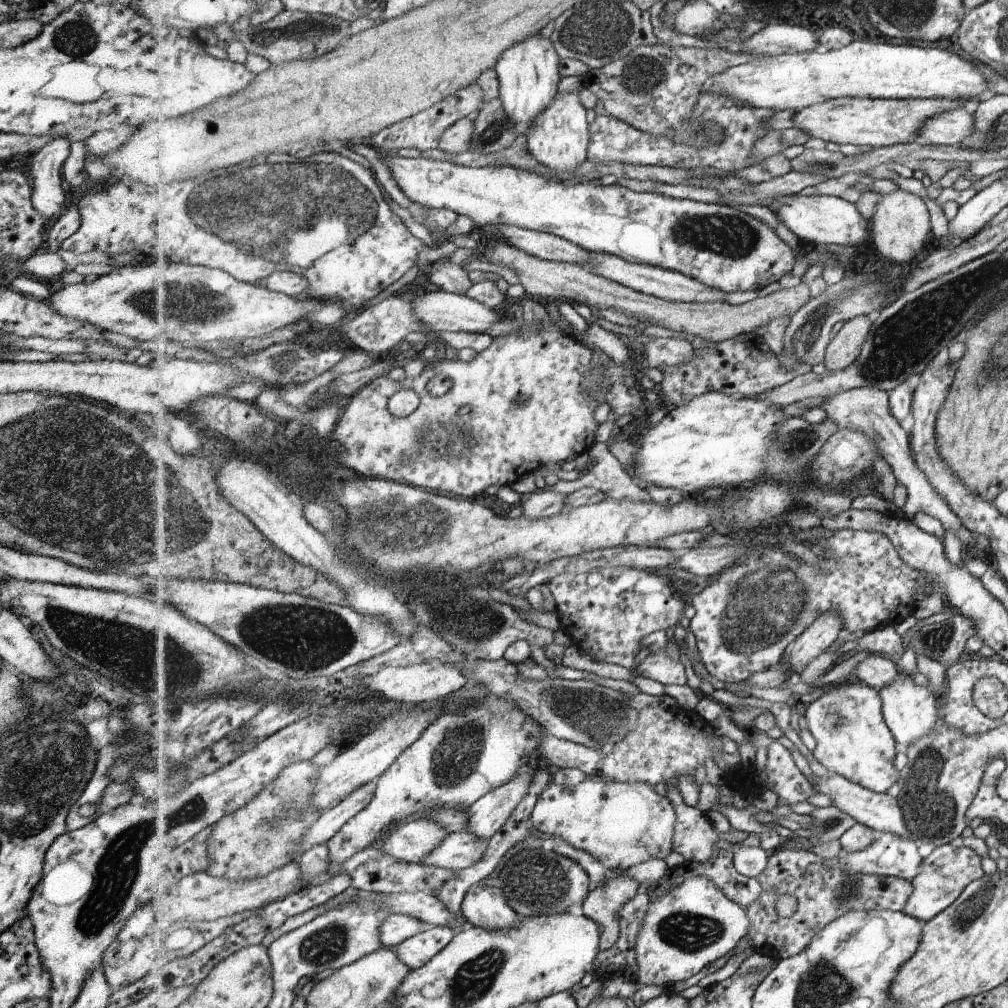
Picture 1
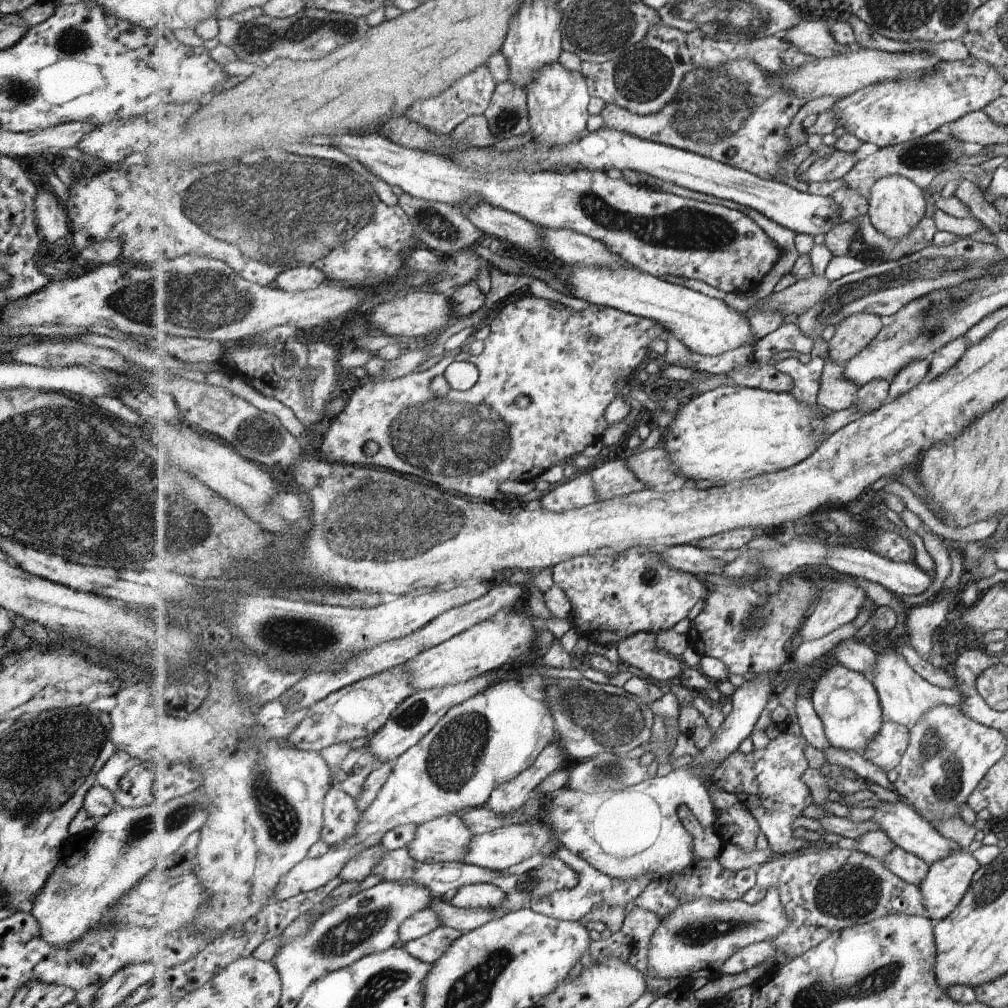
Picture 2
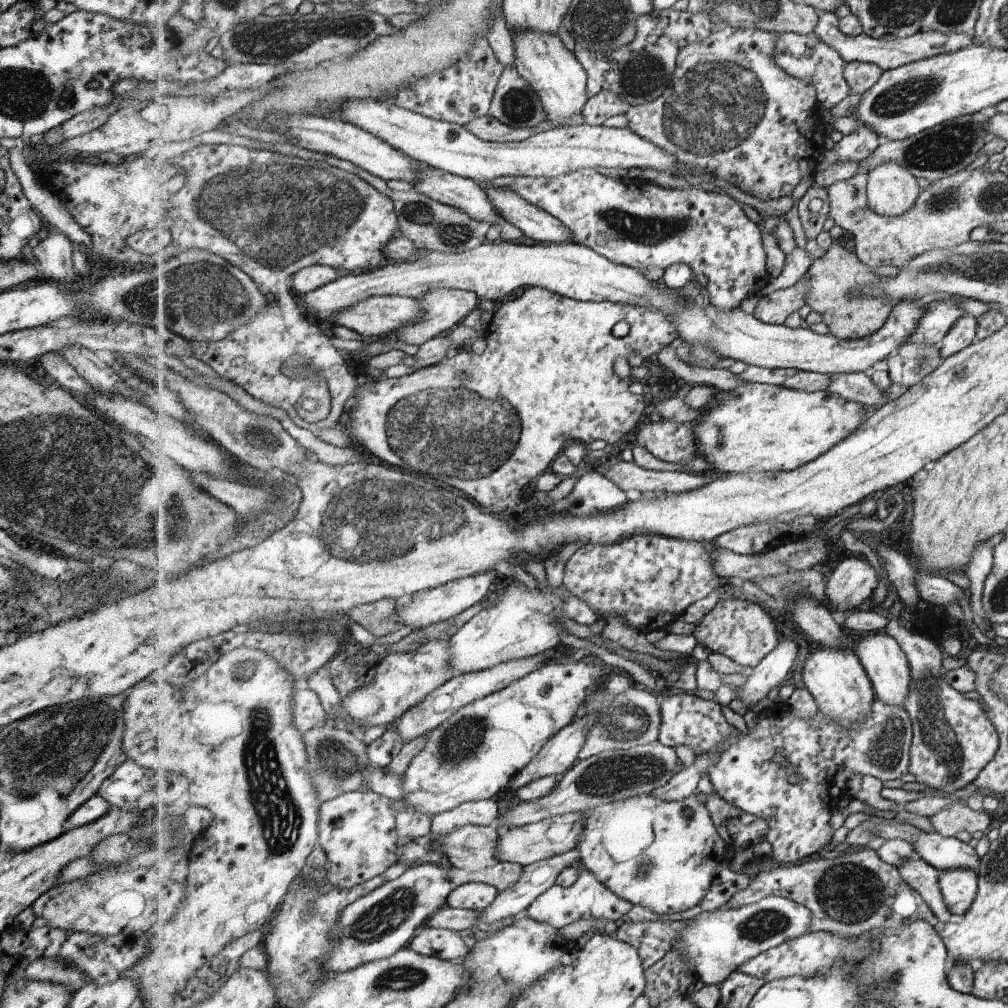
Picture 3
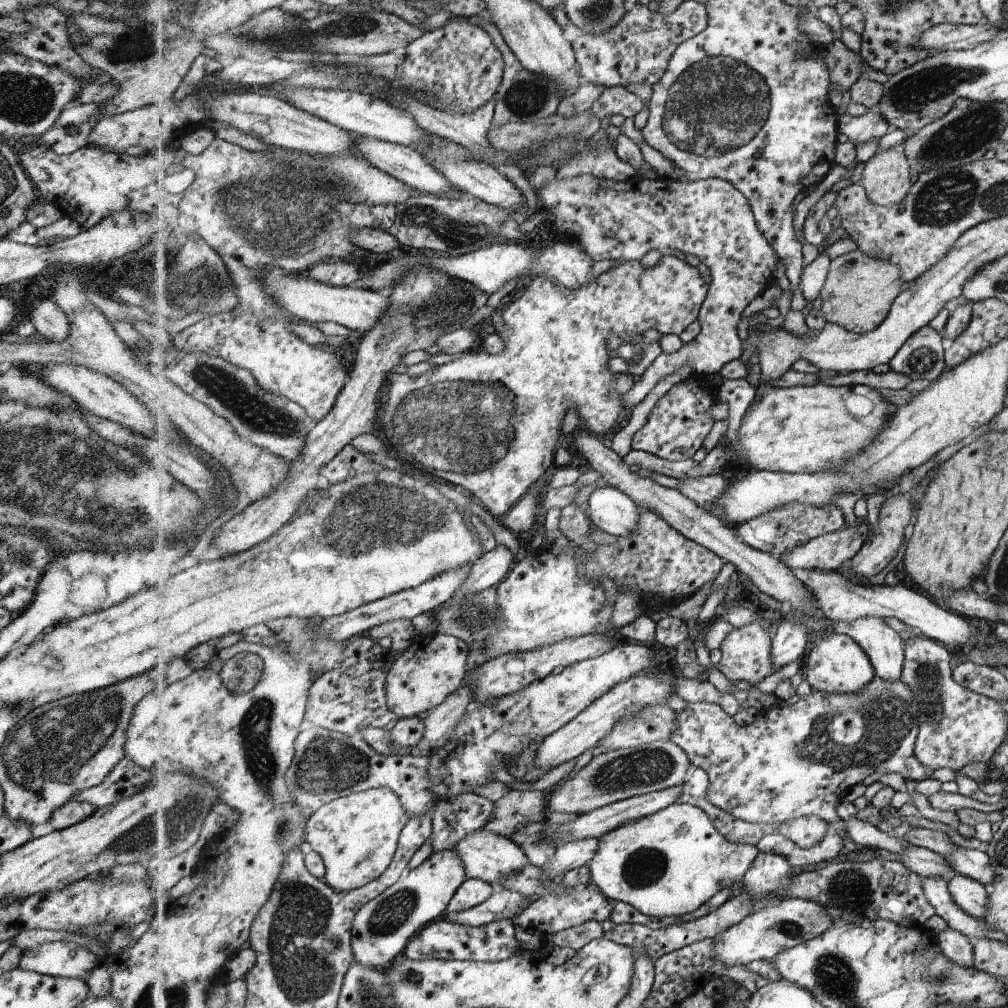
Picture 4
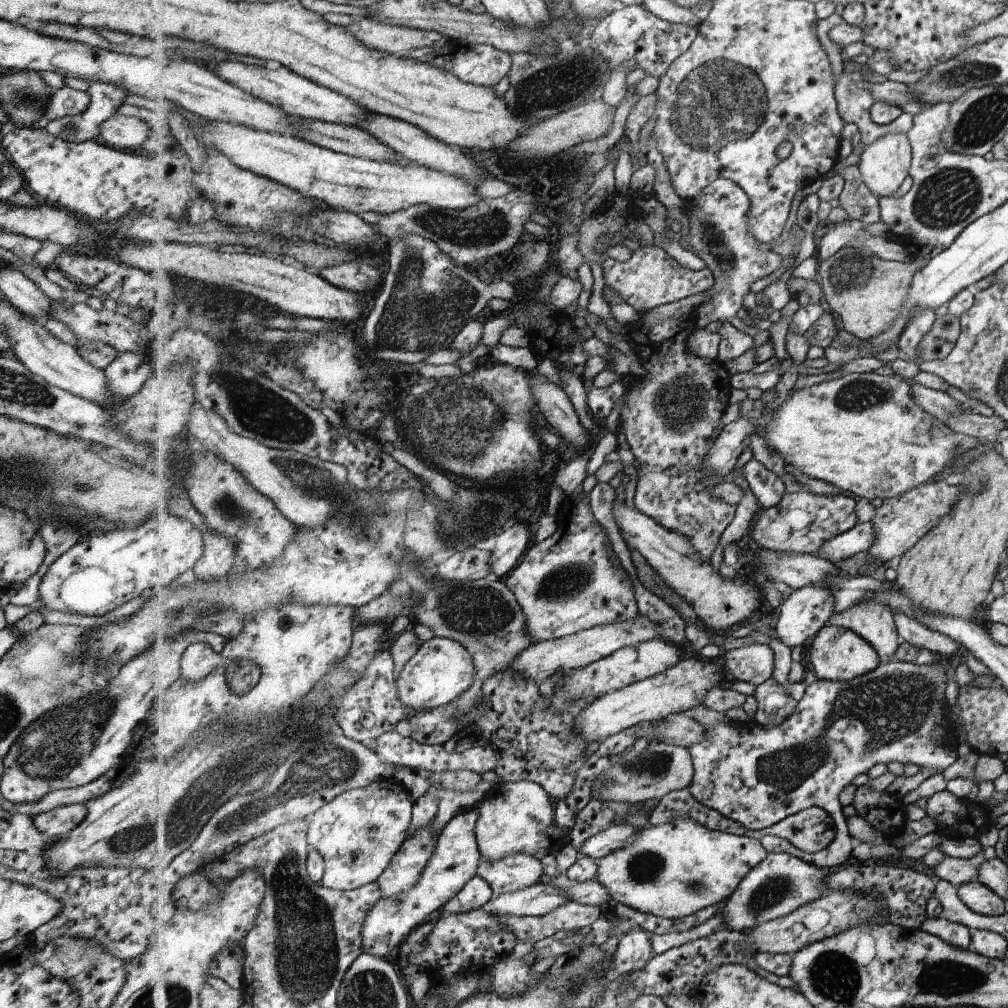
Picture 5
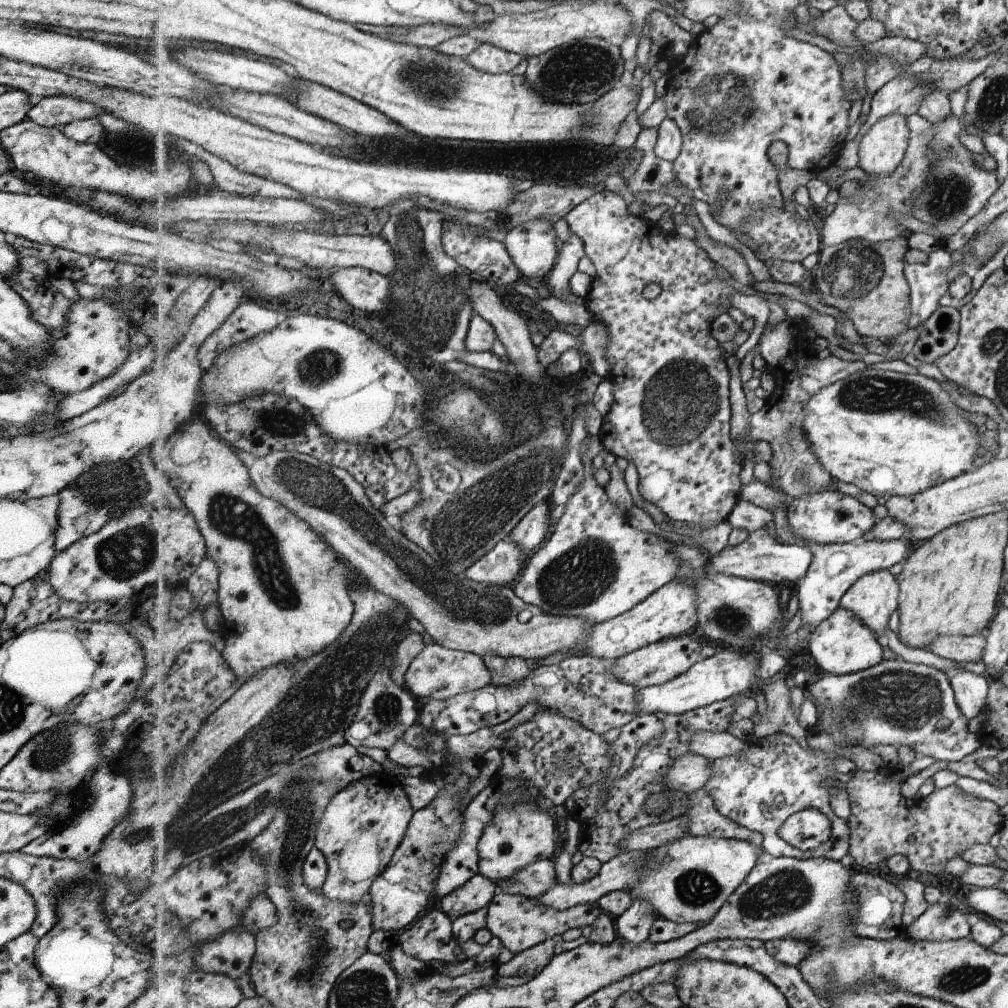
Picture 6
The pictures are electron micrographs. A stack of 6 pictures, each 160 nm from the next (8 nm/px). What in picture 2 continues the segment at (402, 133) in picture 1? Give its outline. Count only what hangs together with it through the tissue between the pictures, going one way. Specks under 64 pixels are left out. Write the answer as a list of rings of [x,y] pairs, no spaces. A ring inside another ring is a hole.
[[[488,64],[481,65],[477,69],[463,75],[453,85],[438,95],[421,99],[407,112],[407,116],[416,123],[441,134],[451,134],[457,126],[473,115],[484,115],[489,108],[493,93],[496,91],[495,75]]]

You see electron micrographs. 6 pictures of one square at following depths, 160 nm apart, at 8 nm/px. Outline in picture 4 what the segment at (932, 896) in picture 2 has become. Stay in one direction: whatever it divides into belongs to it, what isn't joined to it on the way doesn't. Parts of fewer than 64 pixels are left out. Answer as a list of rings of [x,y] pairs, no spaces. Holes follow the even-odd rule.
[[[957,875],[949,881],[949,890],[955,902],[967,914],[977,919],[985,919],[990,904],[990,887],[974,878]]]

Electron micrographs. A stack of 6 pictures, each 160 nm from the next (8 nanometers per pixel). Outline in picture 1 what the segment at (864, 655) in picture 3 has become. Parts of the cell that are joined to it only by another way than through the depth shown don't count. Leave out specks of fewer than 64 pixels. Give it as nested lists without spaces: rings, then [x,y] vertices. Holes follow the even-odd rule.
[[[899,672],[896,680],[880,690],[883,703],[883,714],[887,726],[896,738],[901,749],[908,748],[910,744],[918,741],[921,737],[933,733],[937,729],[938,718],[942,713],[942,700],[929,686],[921,686],[913,682],[913,676]]]

